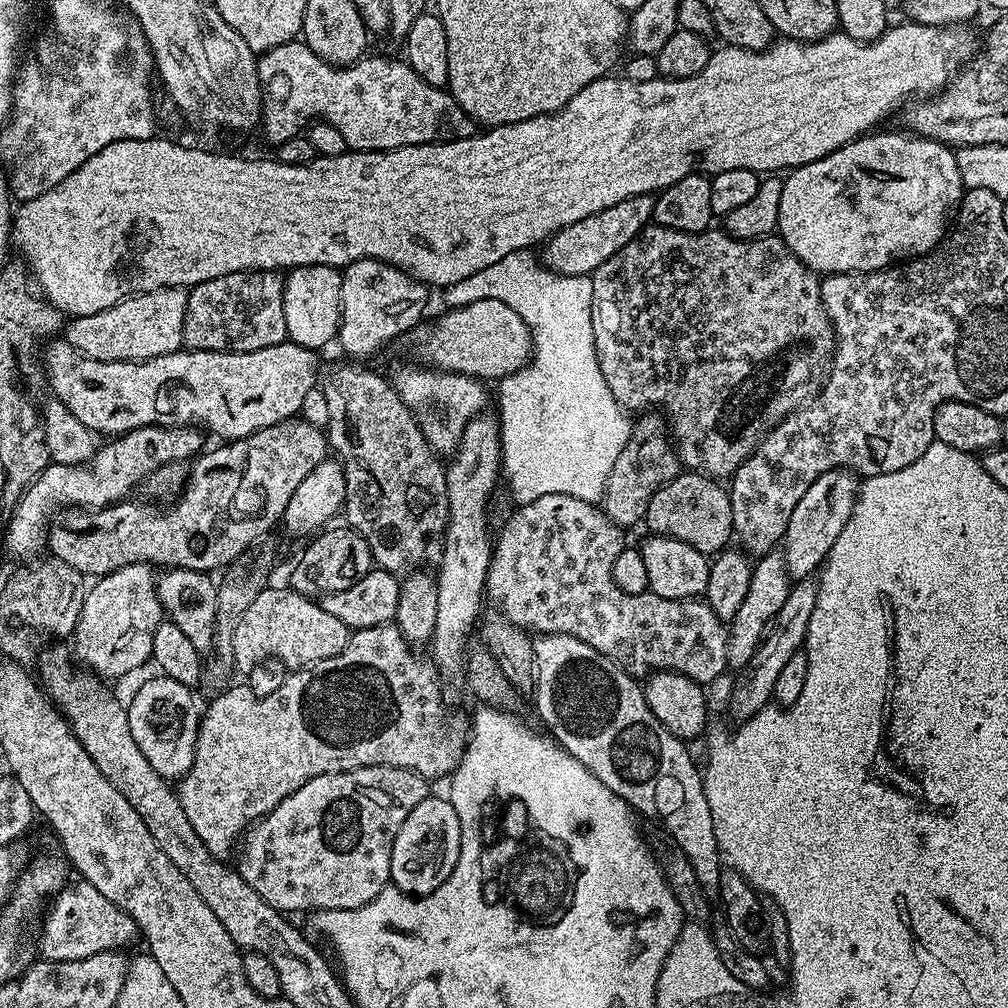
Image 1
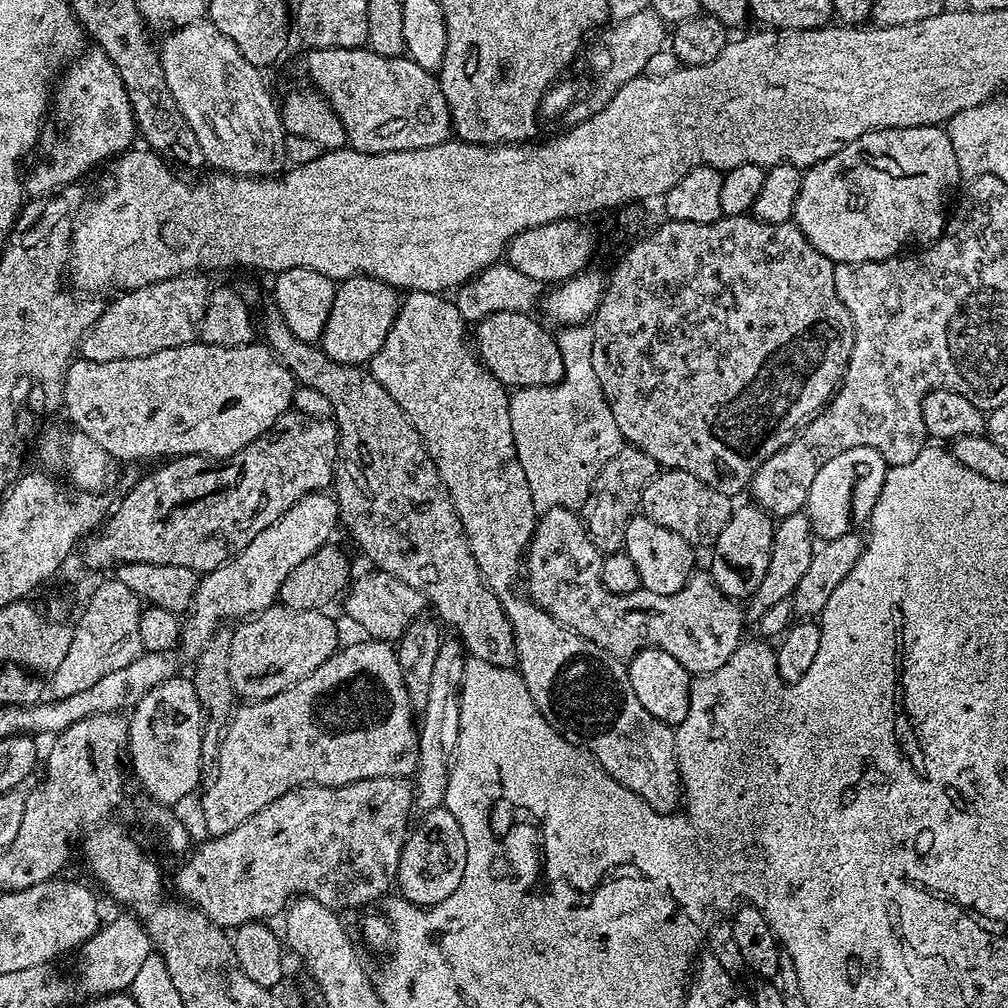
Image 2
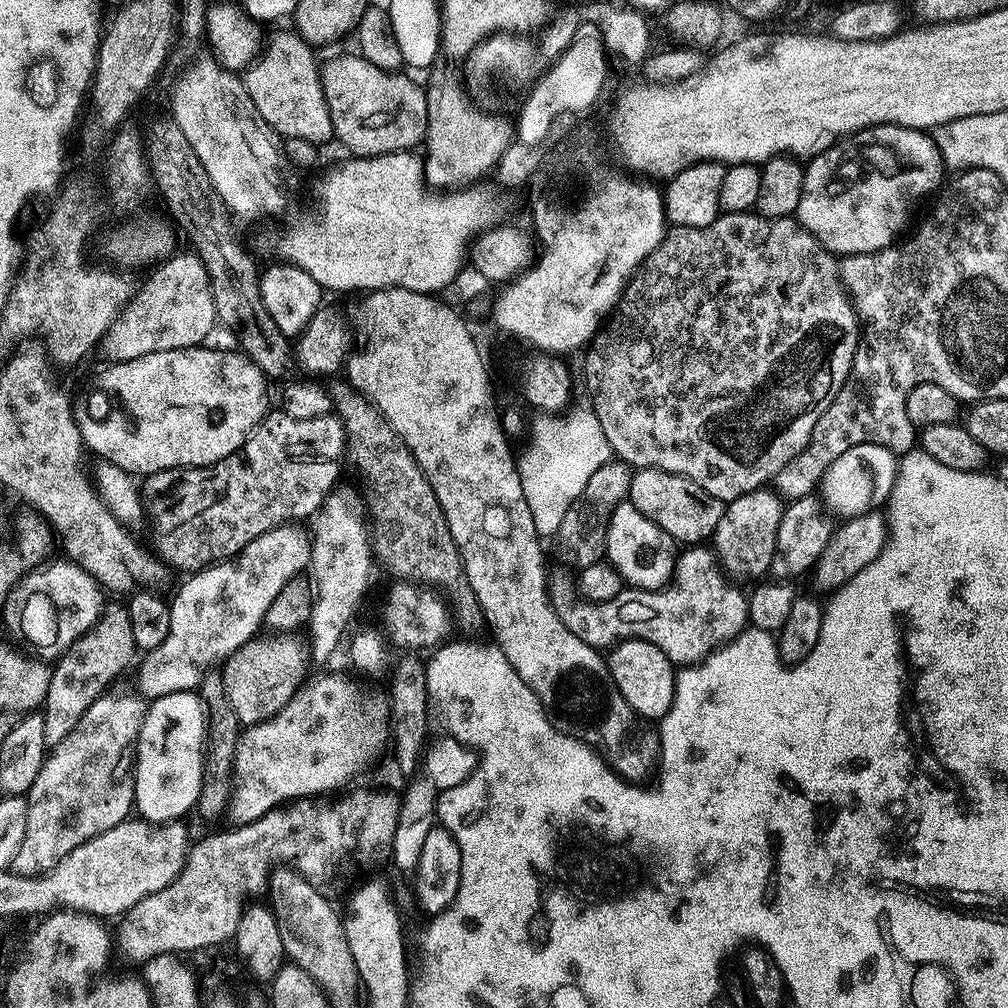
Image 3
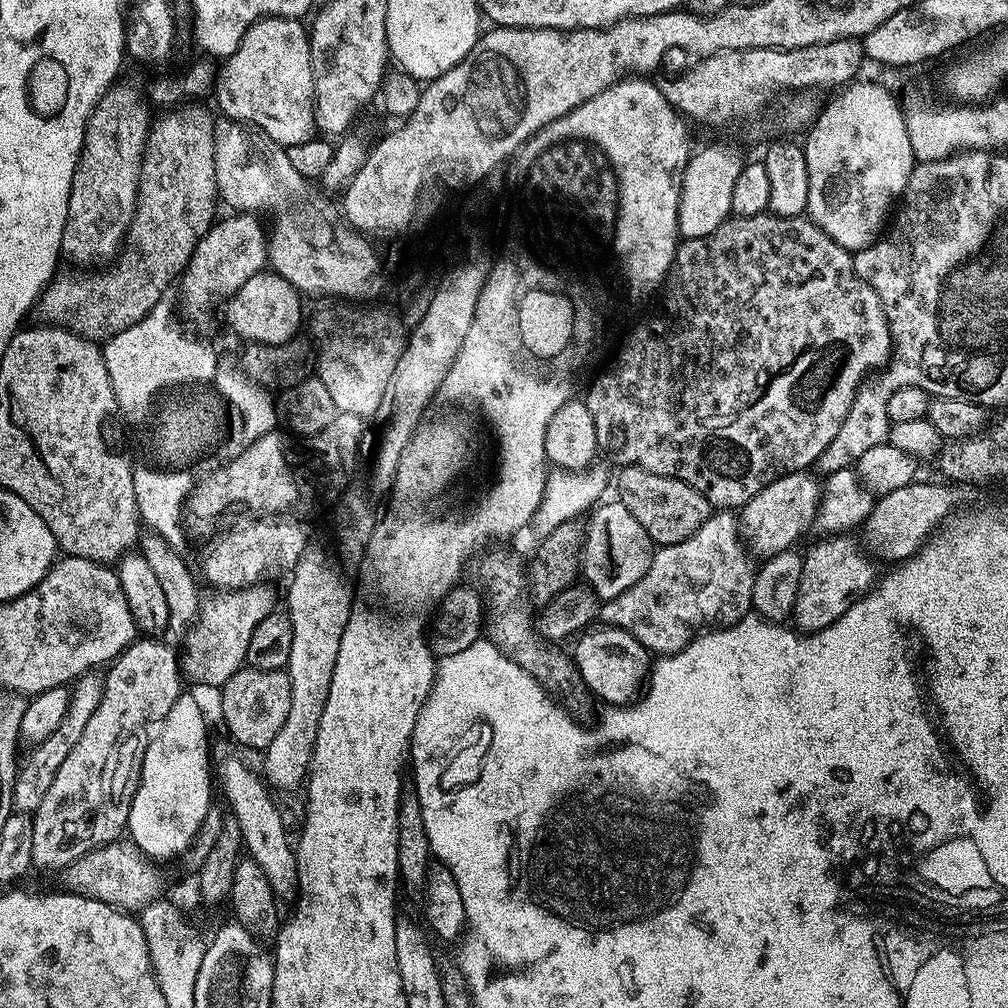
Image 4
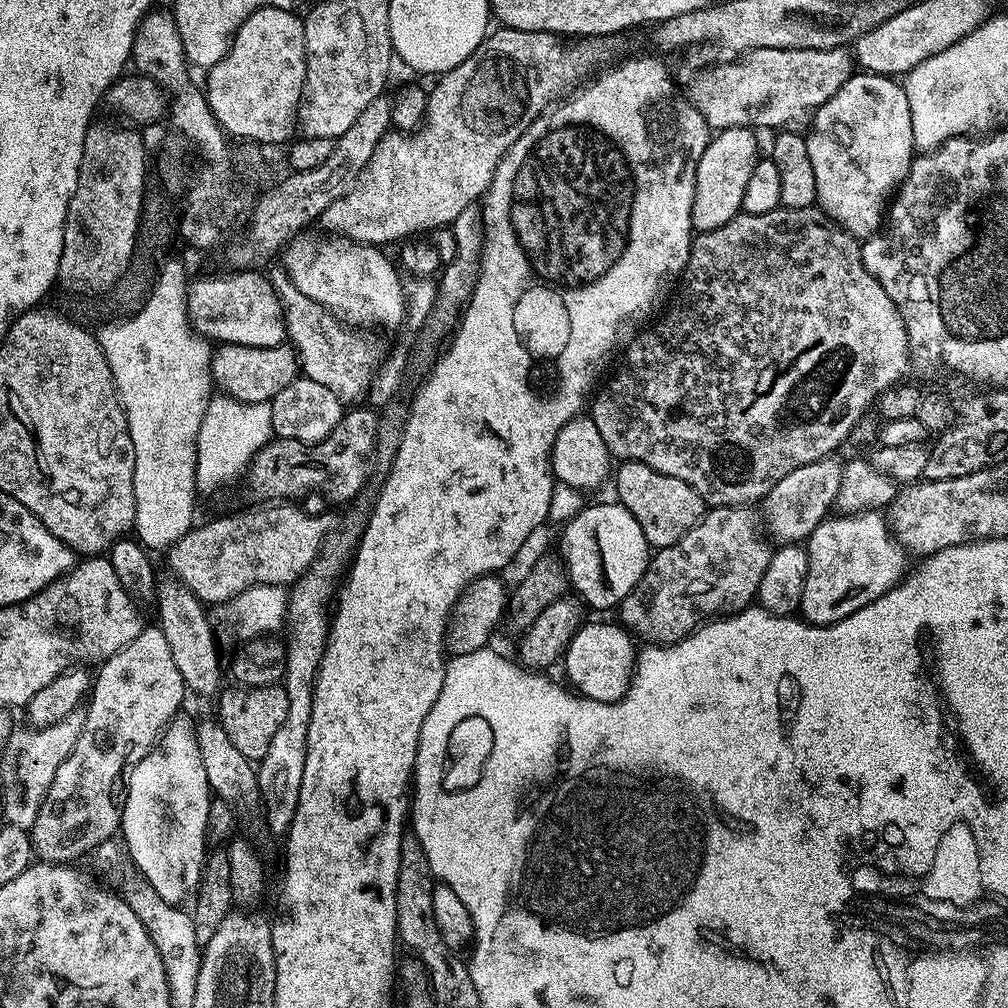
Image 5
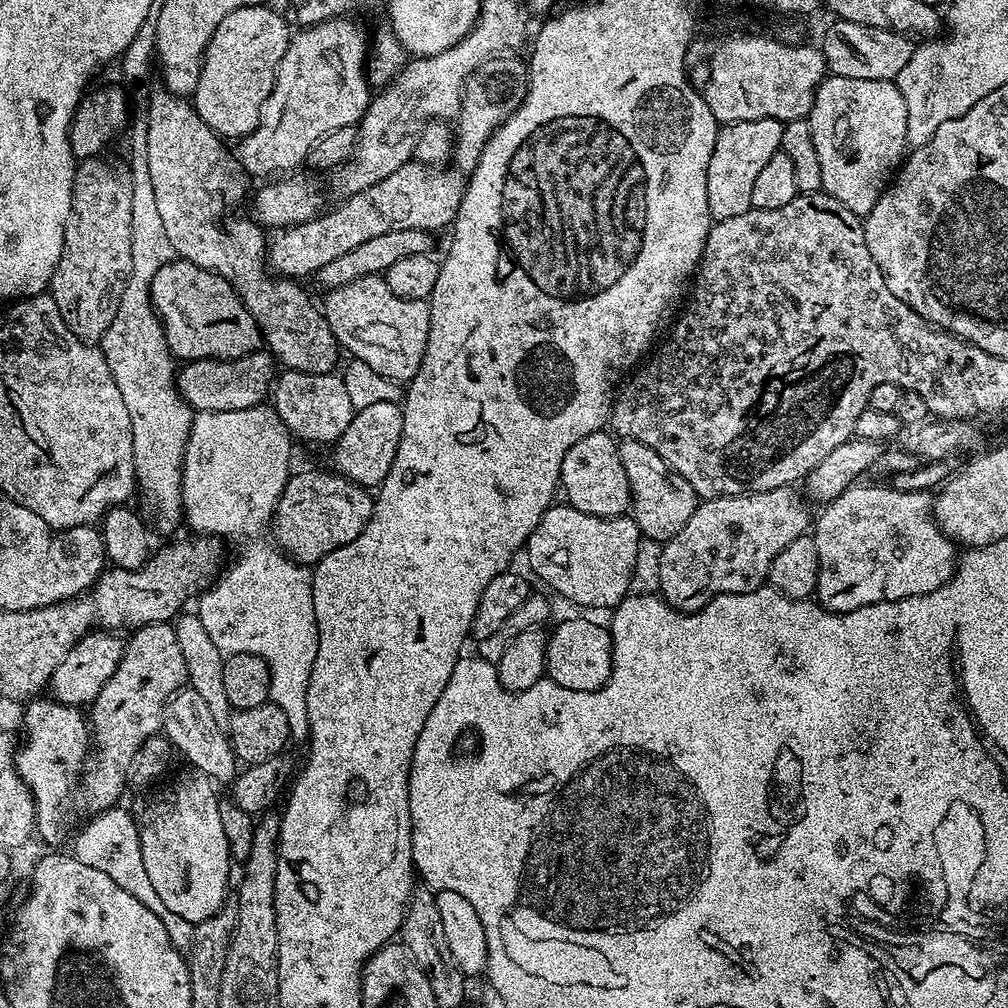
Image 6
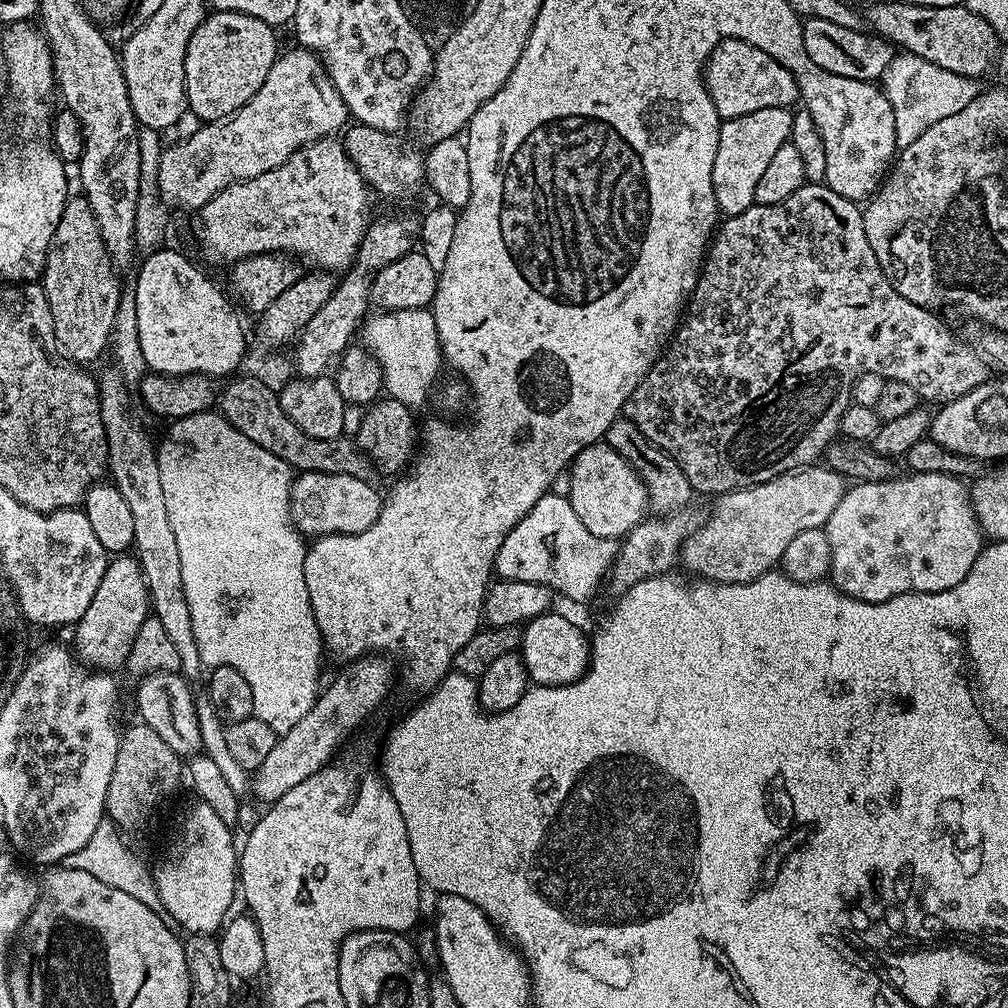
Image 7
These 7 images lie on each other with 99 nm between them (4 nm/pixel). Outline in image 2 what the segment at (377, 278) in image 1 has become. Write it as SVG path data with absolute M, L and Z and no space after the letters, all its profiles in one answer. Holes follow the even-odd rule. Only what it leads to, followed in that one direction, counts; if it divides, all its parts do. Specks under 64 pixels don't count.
M357 274L339 281L318 347L336 364L367 365L392 328L400 301L397 289L373 276Z

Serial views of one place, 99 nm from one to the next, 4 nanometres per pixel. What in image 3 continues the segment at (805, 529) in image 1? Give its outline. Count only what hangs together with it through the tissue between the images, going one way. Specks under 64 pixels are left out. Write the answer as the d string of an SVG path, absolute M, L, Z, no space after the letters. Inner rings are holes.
M877 444L854 446L846 450L846 454L842 454L842 458L834 462L834 466L824 471L824 478L820 481L818 490L828 510L837 517L861 516L883 509L887 505L888 496L896 485L897 469L897 453L890 451L886 446Z

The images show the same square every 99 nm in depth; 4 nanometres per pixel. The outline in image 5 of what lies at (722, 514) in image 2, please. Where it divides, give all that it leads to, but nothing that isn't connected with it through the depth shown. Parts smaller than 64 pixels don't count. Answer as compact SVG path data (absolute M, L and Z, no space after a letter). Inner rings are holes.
M641 460L623 461L615 469L615 499L630 514L634 514L634 522L642 526L642 534L646 534L646 542L656 550L678 542L691 528L699 522L706 511L703 498L682 478L670 478L670 474L662 474Z

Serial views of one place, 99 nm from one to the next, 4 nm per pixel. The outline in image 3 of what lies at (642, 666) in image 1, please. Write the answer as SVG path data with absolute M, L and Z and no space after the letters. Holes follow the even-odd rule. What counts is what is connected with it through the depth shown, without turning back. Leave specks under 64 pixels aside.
M688 546L683 551L677 555L676 569L672 571L672 579L664 587L655 590L629 587L601 604L587 602L571 604L570 601L564 600L561 604L555 605L560 621L574 635L582 638L582 642L586 642L591 648L597 650L615 646L622 640L638 639L658 646L658 650L662 650L662 654L666 654L666 658L672 661L673 665L699 664L704 657L716 651L720 645L727 644L744 631L749 623L748 597L732 585L735 583L731 579L726 578L717 553L711 547Z

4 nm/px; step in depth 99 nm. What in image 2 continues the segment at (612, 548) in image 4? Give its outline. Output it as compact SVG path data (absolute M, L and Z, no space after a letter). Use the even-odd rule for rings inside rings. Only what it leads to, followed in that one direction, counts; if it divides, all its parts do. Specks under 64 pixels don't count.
M642 514L633 515L624 525L622 551L634 562L643 591L654 594L678 594L697 567L693 545L688 544L686 538L674 534L674 530L666 530L666 526L650 522L650 518Z

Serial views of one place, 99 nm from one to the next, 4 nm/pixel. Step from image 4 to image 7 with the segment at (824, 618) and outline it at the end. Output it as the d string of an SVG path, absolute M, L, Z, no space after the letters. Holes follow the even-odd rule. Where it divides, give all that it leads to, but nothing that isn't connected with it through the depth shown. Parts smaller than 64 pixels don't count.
M912 472L886 482L853 483L845 491L842 502L838 502L838 506L834 506L834 514L830 514L830 518L823 529L826 538L830 538L830 554L832 555L831 583L835 584L841 592L853 596L855 600L865 600L875 604L886 602L898 594L906 594L907 592L941 592L958 586L958 582L962 582L962 578L966 578L966 574L970 574L970 566L974 566L974 562L978 562L978 554L986 547L986 537L980 528L978 518L974 514L969 485L961 477L951 476L946 473Z

